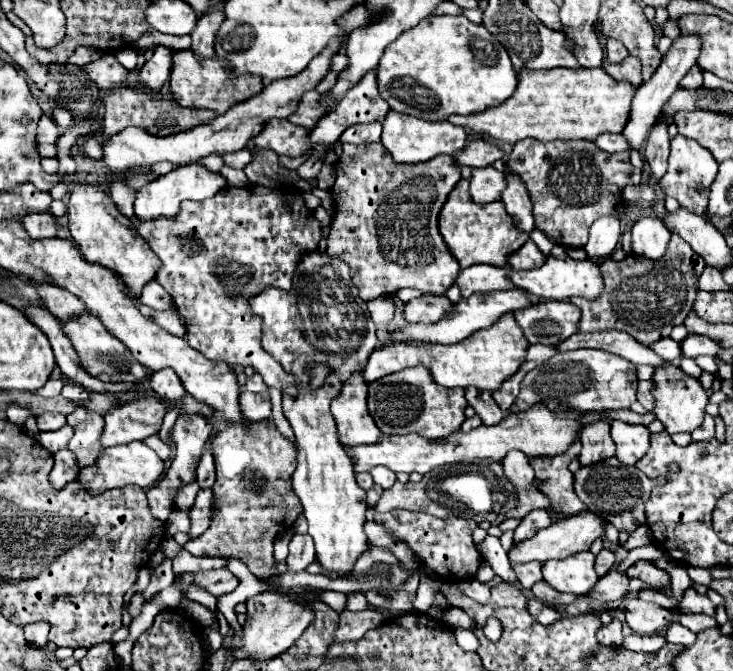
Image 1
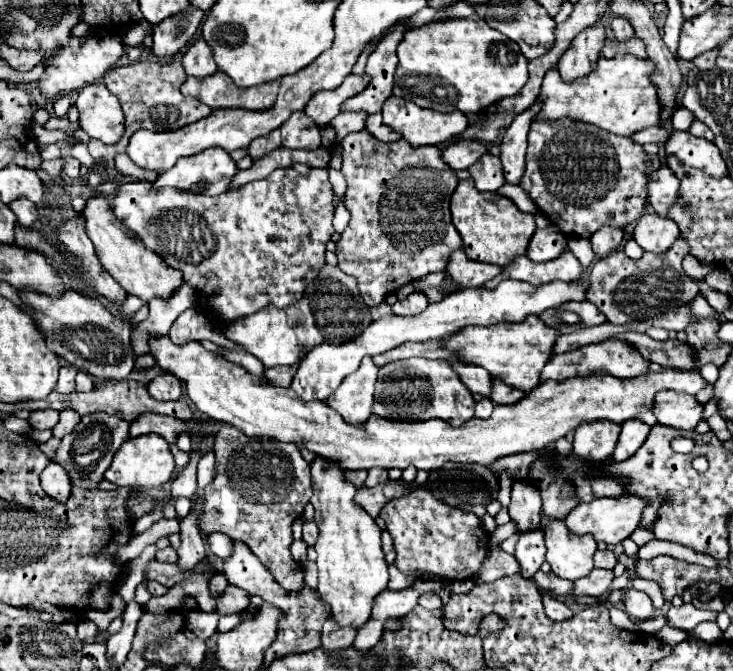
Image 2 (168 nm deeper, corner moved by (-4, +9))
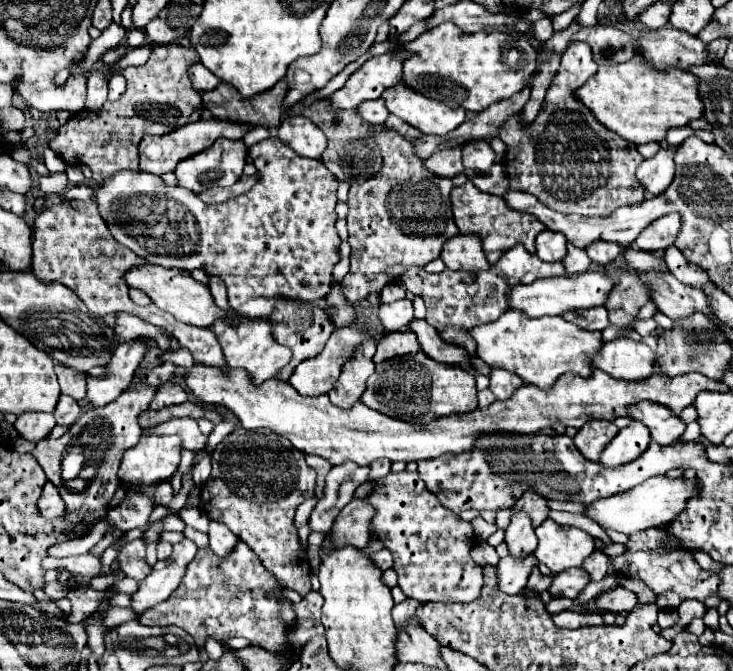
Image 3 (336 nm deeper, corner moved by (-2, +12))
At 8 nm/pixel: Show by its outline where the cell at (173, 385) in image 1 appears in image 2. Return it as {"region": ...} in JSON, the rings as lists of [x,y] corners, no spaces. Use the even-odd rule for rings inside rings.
{"region":[[[158,373],[148,383],[148,393],[158,401],[176,401],[182,397],[182,381],[172,373]]]}

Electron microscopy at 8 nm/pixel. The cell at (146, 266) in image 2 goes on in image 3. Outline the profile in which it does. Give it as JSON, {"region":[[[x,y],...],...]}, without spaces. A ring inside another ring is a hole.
{"region":[[[146,264],[142,268],[132,268],[130,272],[126,272],[124,280],[128,282],[130,288],[140,288],[142,292],[146,292],[158,308],[170,312],[178,322],[198,326],[198,328],[210,328],[214,324],[214,320],[226,320],[228,318],[230,324],[236,324],[236,320],[238,320],[238,314],[232,314],[228,310],[218,308],[212,300],[208,286],[196,282],[184,270],[166,270],[162,266]]]}

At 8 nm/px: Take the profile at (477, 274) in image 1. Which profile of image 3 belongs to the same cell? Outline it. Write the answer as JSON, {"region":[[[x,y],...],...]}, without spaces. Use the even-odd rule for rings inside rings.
{"region":[[[452,236],[442,246],[440,256],[450,270],[488,270],[490,264],[484,258],[478,236]]]}

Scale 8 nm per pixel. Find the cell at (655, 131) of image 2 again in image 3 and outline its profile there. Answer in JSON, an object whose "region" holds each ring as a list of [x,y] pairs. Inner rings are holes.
{"region":[[[684,126],[684,128],[672,128],[672,130],[668,130],[666,140],[668,140],[668,144],[672,144],[674,148],[678,148],[678,146],[682,144],[682,140],[686,140],[686,138],[690,138],[690,136],[694,136],[694,130],[692,130],[690,126]]]}

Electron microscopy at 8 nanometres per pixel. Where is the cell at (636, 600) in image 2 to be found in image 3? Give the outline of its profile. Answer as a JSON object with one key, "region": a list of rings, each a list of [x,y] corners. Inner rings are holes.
{"region":[[[616,586],[608,592],[602,592],[596,598],[596,608],[600,612],[614,612],[614,614],[622,614],[622,612],[630,612],[634,606],[638,604],[636,594],[632,594],[630,590]]]}

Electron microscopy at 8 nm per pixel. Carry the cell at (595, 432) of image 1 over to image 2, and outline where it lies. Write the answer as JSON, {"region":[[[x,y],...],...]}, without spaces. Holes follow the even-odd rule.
{"region":[[[600,419],[600,421],[592,421],[592,423],[582,423],[576,433],[574,433],[574,453],[586,461],[604,461],[612,455],[614,447],[616,447],[616,441],[618,441],[618,435],[620,435],[620,425],[616,423],[608,423],[608,419]]]}

